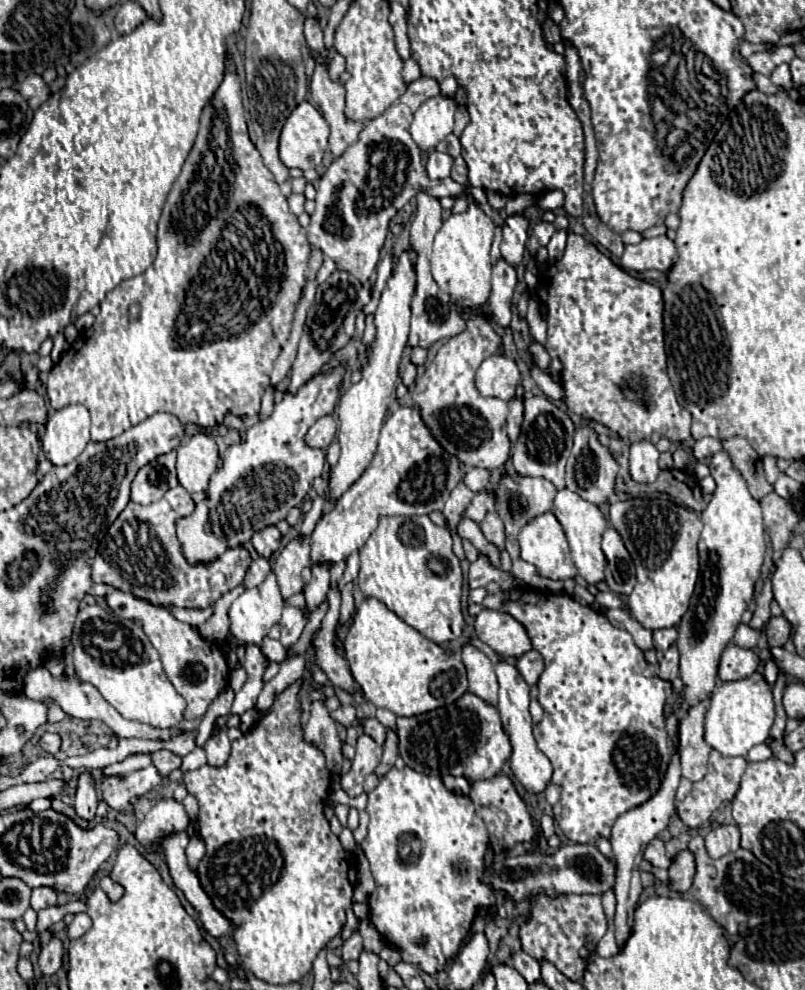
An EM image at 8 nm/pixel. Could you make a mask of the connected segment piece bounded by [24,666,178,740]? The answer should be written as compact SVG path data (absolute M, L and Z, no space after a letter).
M41 666L40 668L30 671L24 678L24 694L32 700L44 700L44 698L52 698L60 704L60 708L74 716L74 718L80 718L80 720L94 720L94 718L100 718L102 722L106 722L118 738L170 738L172 734L176 734L178 730L174 728L168 728L168 730L160 730L160 728L152 728L148 724L140 724L140 722L134 722L134 720L126 720L122 718L100 694L94 686L90 684L84 684L80 682L78 678L66 678L66 676L54 677L51 673L47 673L47 668Z

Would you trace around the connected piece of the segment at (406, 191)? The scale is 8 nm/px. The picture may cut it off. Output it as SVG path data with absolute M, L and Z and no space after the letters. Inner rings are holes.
M420 76L410 82L408 90L390 108L386 108L382 116L370 120L362 128L358 140L326 168L318 182L316 210L308 226L308 240L314 248L320 248L326 256L330 256L338 270L350 272L360 282L368 282L370 274L376 270L390 220L420 190L428 188L430 178L426 176L420 148L410 136L410 120L414 118L418 106L436 94L440 94L440 88L434 78ZM332 210L340 214L344 228L348 230L346 236L324 230L324 218Z

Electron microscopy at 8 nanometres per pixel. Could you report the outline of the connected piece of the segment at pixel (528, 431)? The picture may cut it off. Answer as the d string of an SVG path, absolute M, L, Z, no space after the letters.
M546 396L524 398L524 422L522 432L512 448L512 466L524 476L542 476L556 488L564 486L564 466L570 456L574 436L574 424L562 408L550 402Z

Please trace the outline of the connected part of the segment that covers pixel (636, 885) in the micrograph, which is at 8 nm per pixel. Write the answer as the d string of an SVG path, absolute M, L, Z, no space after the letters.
M678 754L672 756L672 762L668 764L668 772L662 780L662 786L658 790L656 796L652 796L646 804L622 814L614 828L612 828L612 836L610 836L610 844L614 850L614 858L616 858L616 916L614 916L614 924L616 924L616 940L618 946L622 946L630 934L632 928L632 918L634 918L634 908L638 904L638 896L642 892L642 884L640 884L640 862L644 858L644 850L648 846L648 842L652 838L658 836L658 832L662 832L668 826L668 820L674 812L674 798L676 798L676 788L680 782L680 760Z

